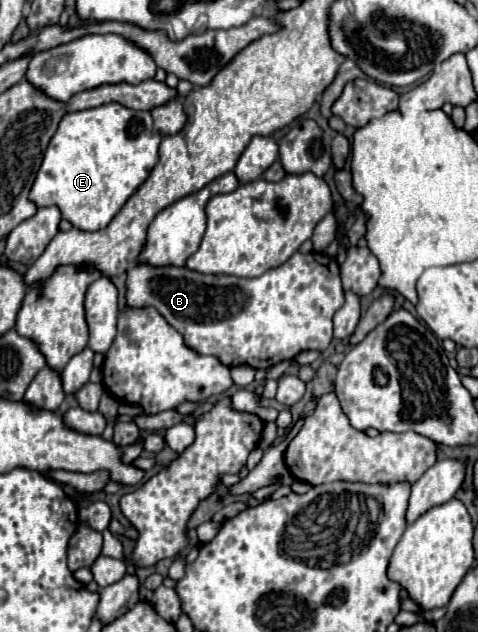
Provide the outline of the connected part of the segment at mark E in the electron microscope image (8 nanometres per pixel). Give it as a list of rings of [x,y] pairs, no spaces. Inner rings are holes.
[[[102,105],[98,109],[66,113],[44,153],[44,161],[30,189],[30,201],[36,207],[56,205],[62,217],[70,221],[76,229],[100,231],[114,219],[114,215],[122,209],[128,197],[148,179],[152,167],[158,161],[160,141],[162,135],[154,131],[152,115],[148,111],[134,111],[122,105]]]

